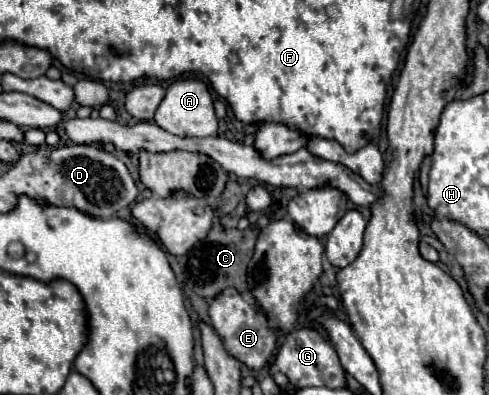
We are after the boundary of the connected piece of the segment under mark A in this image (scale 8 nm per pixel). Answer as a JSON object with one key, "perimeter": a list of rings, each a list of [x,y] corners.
{"perimeter":[[[182,78],[172,82],[166,88],[166,96],[160,102],[158,110],[156,110],[156,118],[154,122],[164,128],[170,134],[176,136],[216,136],[218,130],[218,118],[214,114],[214,106],[212,106],[212,96],[208,86],[198,80],[198,78]]]}

